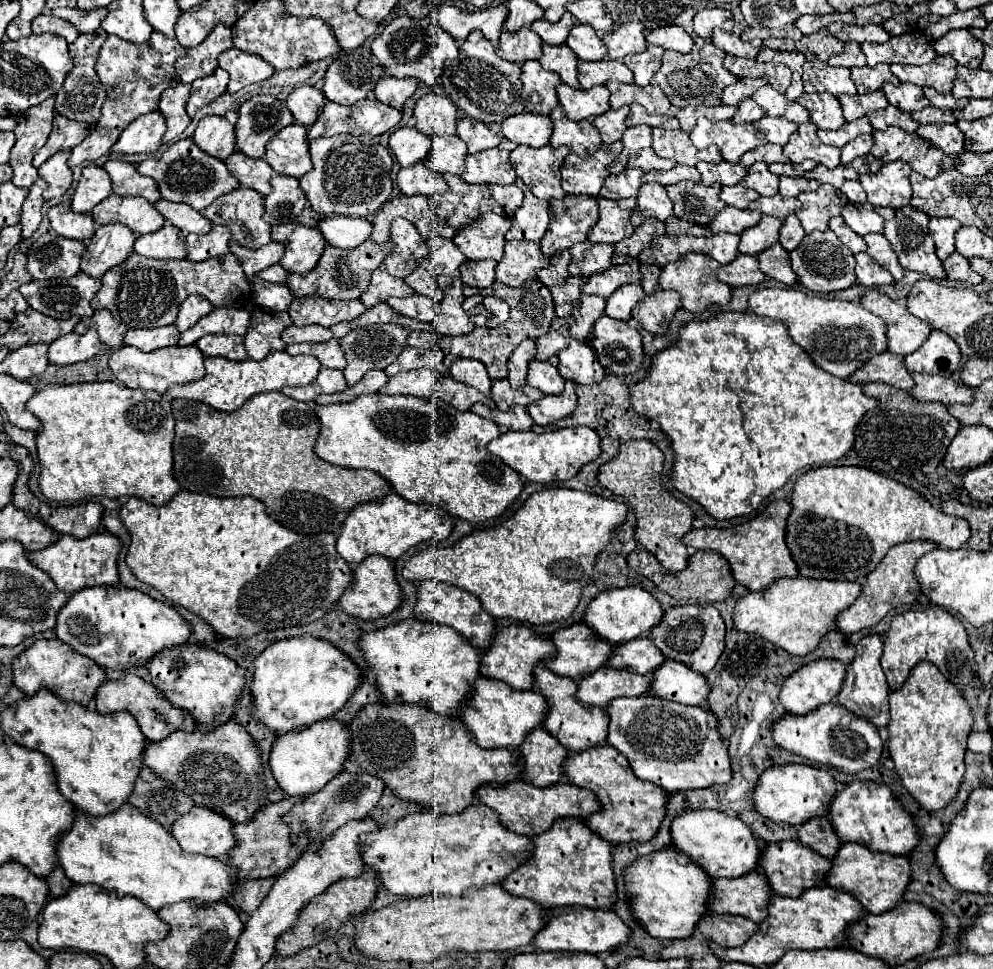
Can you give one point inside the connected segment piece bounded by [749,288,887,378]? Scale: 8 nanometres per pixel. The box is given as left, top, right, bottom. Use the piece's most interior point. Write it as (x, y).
(840, 336)

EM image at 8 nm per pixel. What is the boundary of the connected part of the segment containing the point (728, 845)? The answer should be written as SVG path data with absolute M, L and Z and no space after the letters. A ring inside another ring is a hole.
M689 810L677 816L671 824L673 846L693 858L711 878L739 878L753 872L759 866L761 844L745 822L737 816L729 816L719 810Z

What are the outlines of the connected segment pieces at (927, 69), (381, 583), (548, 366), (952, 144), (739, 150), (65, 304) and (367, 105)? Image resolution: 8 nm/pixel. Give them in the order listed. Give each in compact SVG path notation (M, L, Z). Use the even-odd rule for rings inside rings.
M949 54L935 56L929 64L923 66L905 66L905 64L893 64L891 72L901 82L911 82L917 86L931 86L937 92L951 92L953 80L957 76L957 62Z
M369 556L365 558L365 562L361 562L361 566L355 568L353 586L345 590L339 604L351 616L357 616L363 620L377 620L399 610L401 600L403 600L403 592L401 592L401 586L397 584L393 562L385 556Z
M533 360L529 364L529 374L527 374L527 384L541 390L543 394L561 394L565 380L559 374L557 364L551 362L539 362Z
M921 124L917 134L937 144L945 154L961 154L965 150L965 134L955 124Z
M707 118L697 120L697 126L691 132L691 140L697 148L705 148L709 144L719 146L723 158L733 164L739 164L747 150L767 142L761 134L757 134L753 124L735 124L731 120L713 122Z
M77 272L71 278L57 280L31 280L19 288L31 308L51 318L91 316L91 298L99 292L101 280L91 278L85 272Z
M369 94L363 102L353 106L341 106L335 102L327 102L317 122L309 128L307 138L319 136L335 136L335 134L371 134L381 136L395 128L401 120L401 112L391 106L377 102L373 94Z

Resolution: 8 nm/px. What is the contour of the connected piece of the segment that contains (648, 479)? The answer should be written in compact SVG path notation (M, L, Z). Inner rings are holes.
M633 440L621 446L617 458L601 466L599 482L615 492L617 496L625 498L625 502L637 514L637 528L635 538L643 544L651 554L657 556L661 566L669 572L679 572L689 564L689 552L683 544L683 534L693 528L695 514L693 510L677 500L661 482L663 478L663 452L649 440Z

